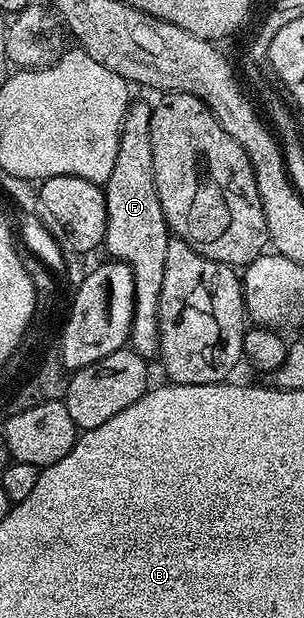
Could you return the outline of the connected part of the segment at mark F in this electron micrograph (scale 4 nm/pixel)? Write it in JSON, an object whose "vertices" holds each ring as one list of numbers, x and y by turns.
{"vertices":[[134,98,123,117,123,129,119,133,119,153,115,156,115,169,103,185,107,201,107,229,103,251,110,260,127,264,133,271,135,281,135,309,133,327,129,330,129,343,132,350,146,357,159,352,159,293,163,289,163,269,167,261,167,245,171,238,169,227,163,217,159,193,155,189,155,157,151,157,151,117,154,104,145,99]]}

